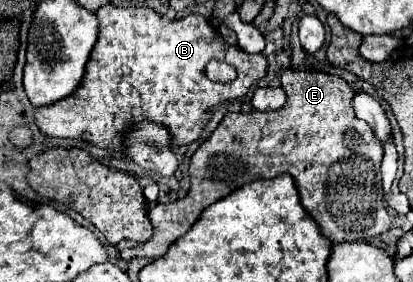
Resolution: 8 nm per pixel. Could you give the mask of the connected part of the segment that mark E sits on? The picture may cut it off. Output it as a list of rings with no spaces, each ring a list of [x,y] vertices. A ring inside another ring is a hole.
[[[291,68],[281,72],[281,84],[287,92],[287,102],[281,110],[225,114],[213,134],[191,156],[191,188],[187,196],[169,204],[157,204],[149,212],[153,236],[137,248],[123,250],[123,260],[161,258],[167,248],[197,222],[209,204],[243,184],[275,178],[285,172],[293,176],[303,208],[333,242],[371,240],[391,228],[381,186],[383,146],[371,126],[353,114],[355,92],[351,86],[343,78],[327,72],[317,74]]]

